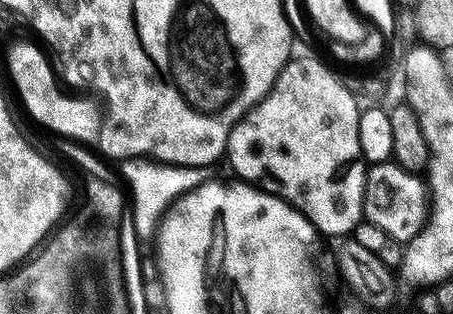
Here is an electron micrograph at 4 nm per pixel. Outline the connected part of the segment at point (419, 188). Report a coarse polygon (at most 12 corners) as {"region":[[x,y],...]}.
{"region":[[395,162],[365,173],[364,219],[408,242],[429,218],[429,189]]}

